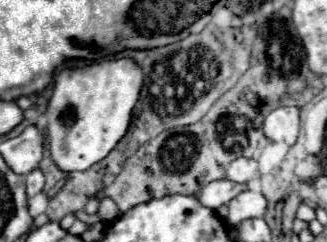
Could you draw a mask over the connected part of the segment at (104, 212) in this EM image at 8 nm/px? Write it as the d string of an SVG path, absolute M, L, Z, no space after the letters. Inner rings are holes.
M103 198L103 200L101 200L97 213L103 220L105 220L105 222L113 222L115 218L120 216L117 204L115 204L111 198Z

